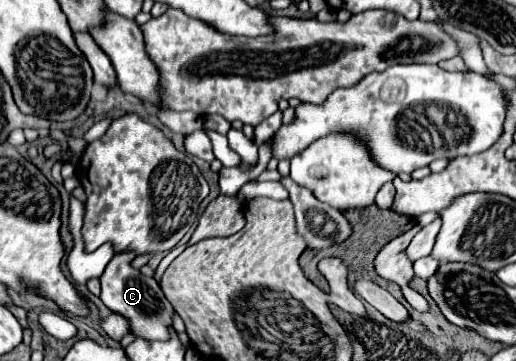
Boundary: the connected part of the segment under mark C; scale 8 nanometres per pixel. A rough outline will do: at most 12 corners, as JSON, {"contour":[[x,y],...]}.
{"contour":[[115,255],[101,301],[145,341],[169,341],[175,309],[153,277]]}

